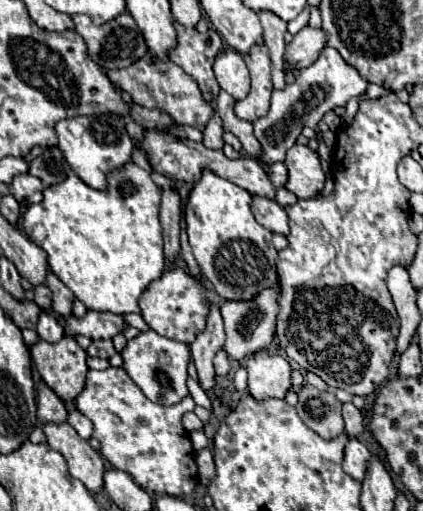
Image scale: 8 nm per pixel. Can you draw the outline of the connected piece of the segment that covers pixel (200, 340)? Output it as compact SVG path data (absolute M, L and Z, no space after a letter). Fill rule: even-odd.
M209 304L207 314L207 328L197 334L191 342L191 356L199 372L199 384L203 390L211 390L215 386L215 372L213 372L213 356L225 344L223 332L223 318L219 314L219 304Z

